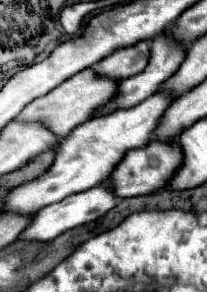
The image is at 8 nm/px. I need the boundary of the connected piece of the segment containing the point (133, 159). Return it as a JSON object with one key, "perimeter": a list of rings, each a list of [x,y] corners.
{"perimeter":[[[153,140],[145,148],[129,150],[123,156],[121,164],[117,164],[117,168],[113,168],[113,172],[109,174],[109,180],[105,184],[113,186],[113,192],[119,198],[153,194],[153,192],[157,192],[159,188],[165,186],[165,182],[173,176],[173,172],[181,166],[181,162],[183,162],[183,154],[181,154],[181,148],[179,148],[177,140],[171,142],[171,144],[161,144],[161,142]]]}

